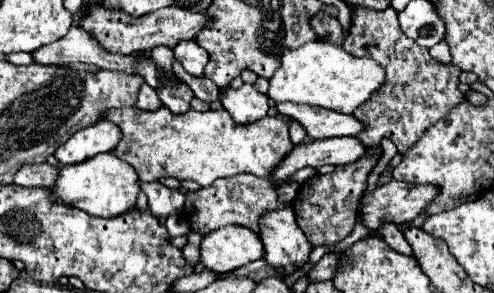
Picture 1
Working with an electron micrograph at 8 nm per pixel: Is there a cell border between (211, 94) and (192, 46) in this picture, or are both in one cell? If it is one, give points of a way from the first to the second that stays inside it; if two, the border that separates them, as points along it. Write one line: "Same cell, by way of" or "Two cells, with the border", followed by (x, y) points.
Two cells, with the border (177, 60), (182, 64), (182, 67), (184, 67), (184, 69), (190, 75), (196, 77), (201, 77), (203, 75)

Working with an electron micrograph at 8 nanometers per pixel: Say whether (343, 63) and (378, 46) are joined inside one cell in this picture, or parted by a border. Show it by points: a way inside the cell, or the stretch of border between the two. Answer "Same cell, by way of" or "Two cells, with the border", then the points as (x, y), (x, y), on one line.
Two cells, with the border (343, 47), (350, 55), (371, 59), (384, 69), (385, 81), (375, 92)

